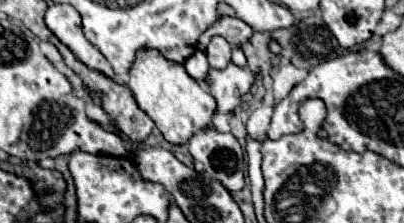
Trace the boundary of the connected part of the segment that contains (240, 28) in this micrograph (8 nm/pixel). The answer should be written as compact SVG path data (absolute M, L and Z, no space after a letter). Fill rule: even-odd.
M220 17L208 31L204 31L200 35L200 47L198 49L204 51L210 37L214 37L214 35L222 35L230 45L242 45L252 37L252 33L254 33L254 29L248 23L244 23L242 19L238 19L238 17Z

